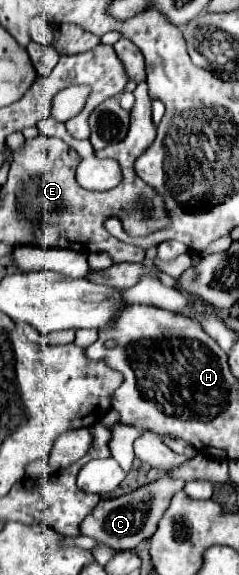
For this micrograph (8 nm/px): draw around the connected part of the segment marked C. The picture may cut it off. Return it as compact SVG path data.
M167 475L127 493L115 499L101 499L97 507L87 515L87 519L81 523L81 535L93 537L97 543L105 543L115 549L131 549L139 541L151 539L157 531L157 523L163 517L163 513L169 507L171 497L185 487L183 479L171 479Z

